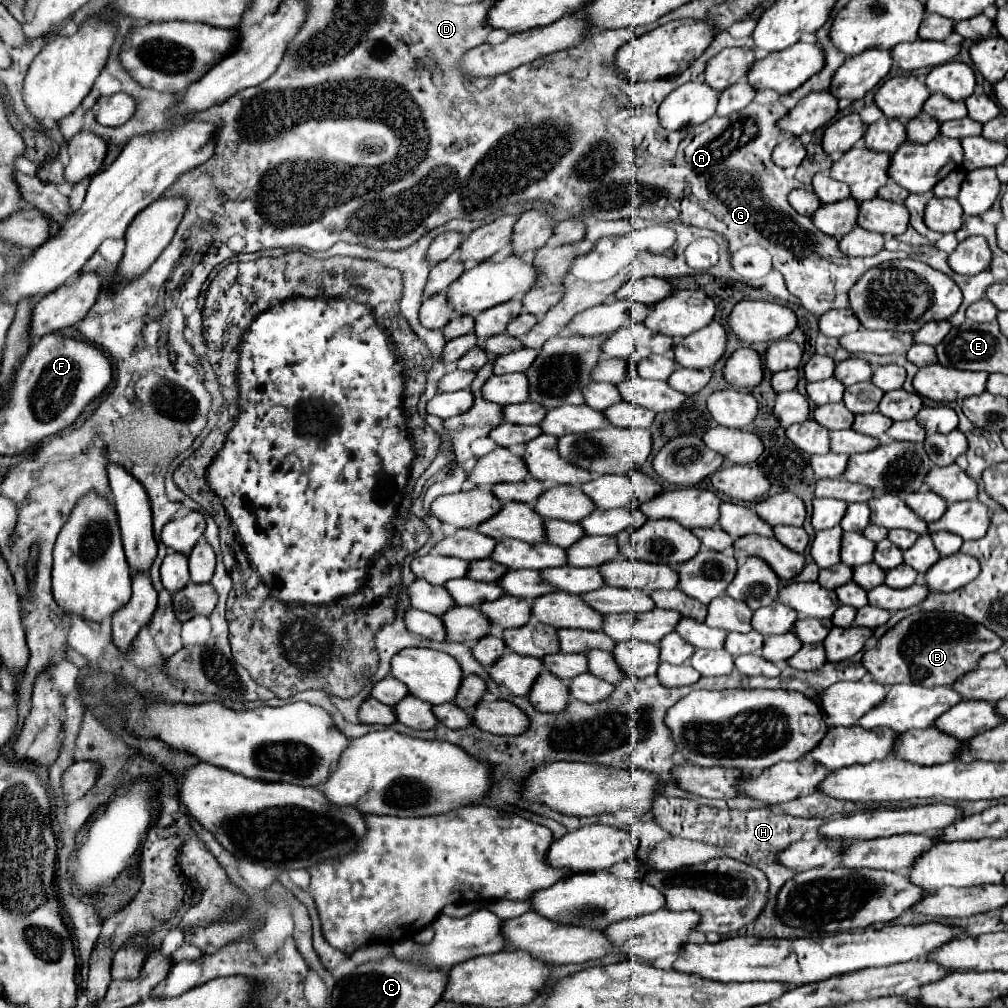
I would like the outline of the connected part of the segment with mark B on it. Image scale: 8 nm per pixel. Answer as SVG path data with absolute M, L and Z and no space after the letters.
M914 613L898 621L888 629L872 647L866 649L862 657L864 669L872 675L872 681L882 685L892 683L918 683L922 687L934 685L952 685L962 679L970 669L976 667L978 659L984 653L996 651L1002 645L1002 639L980 627L958 613Z

